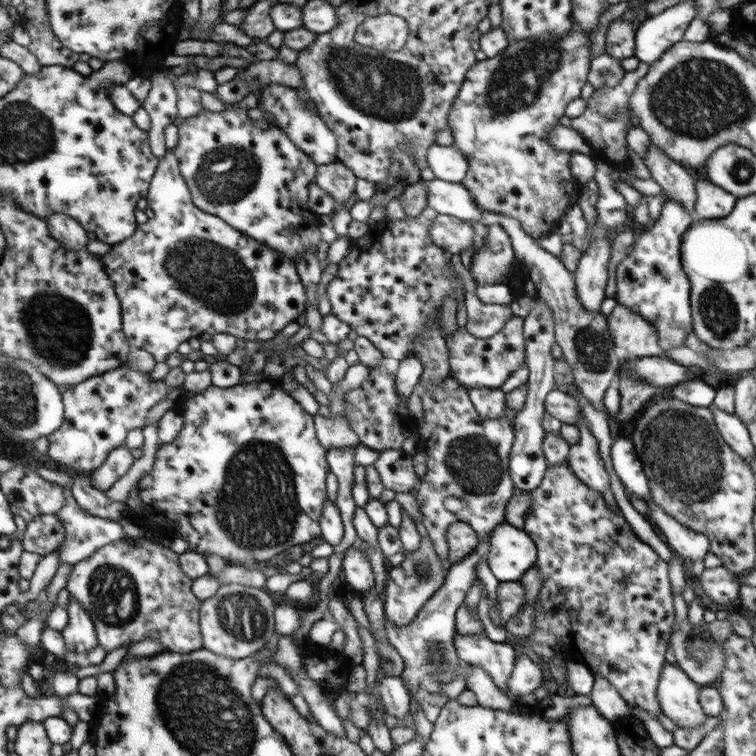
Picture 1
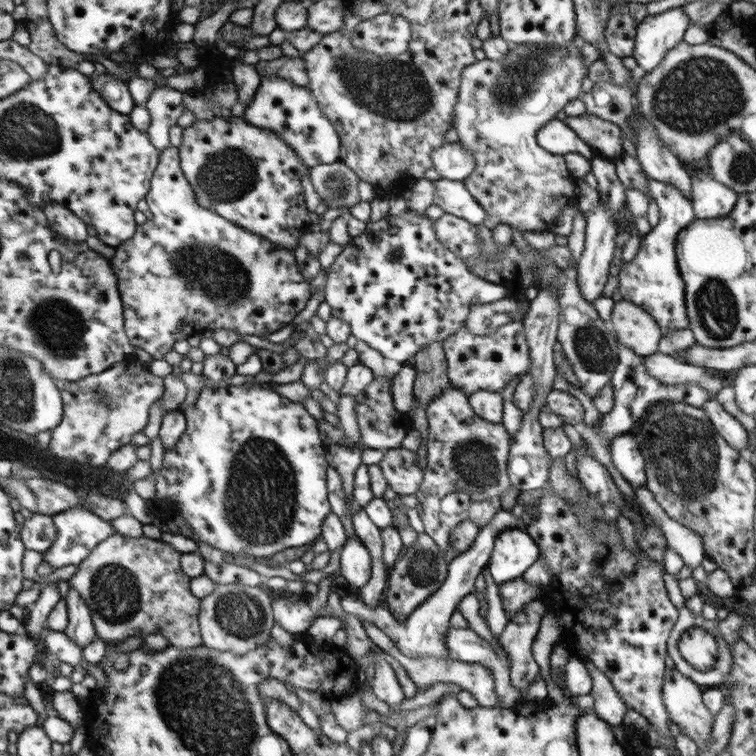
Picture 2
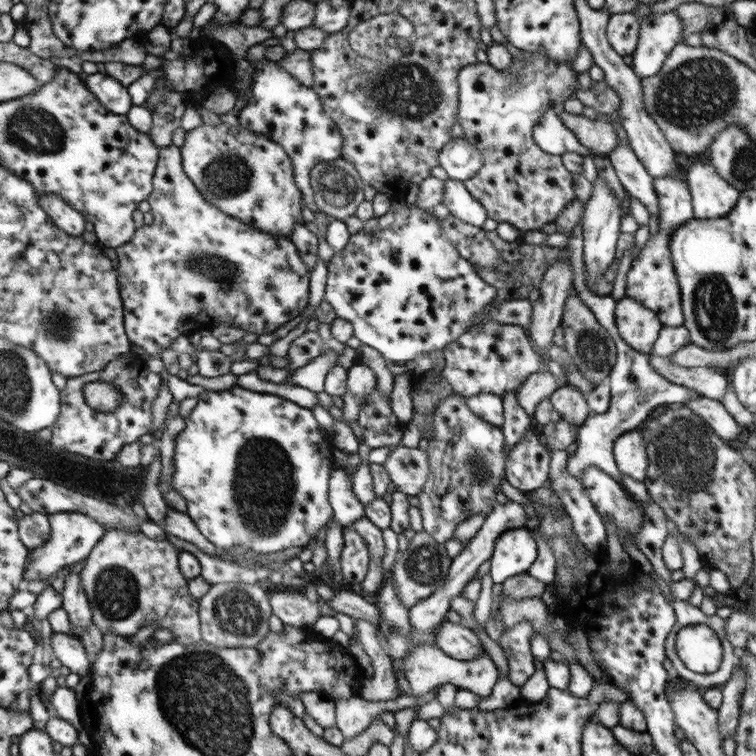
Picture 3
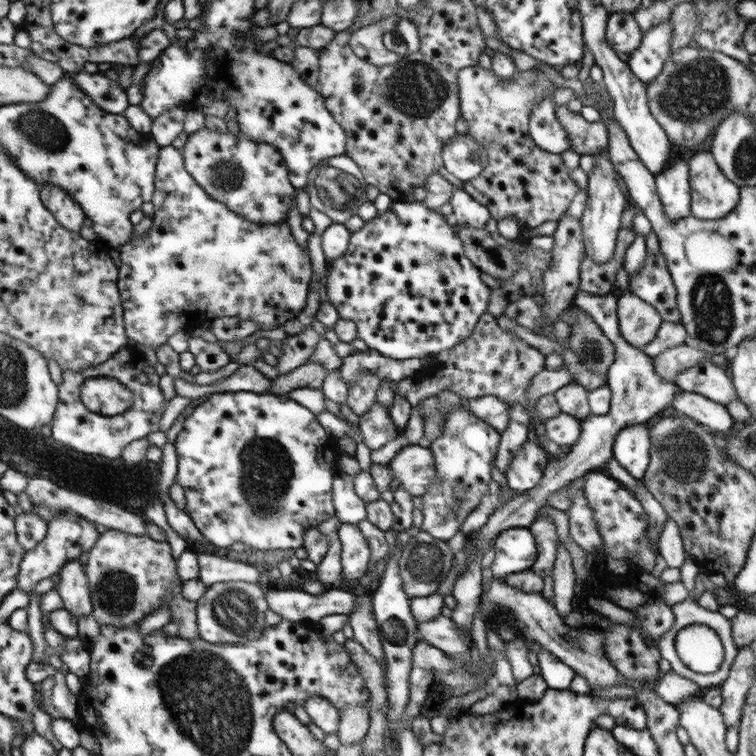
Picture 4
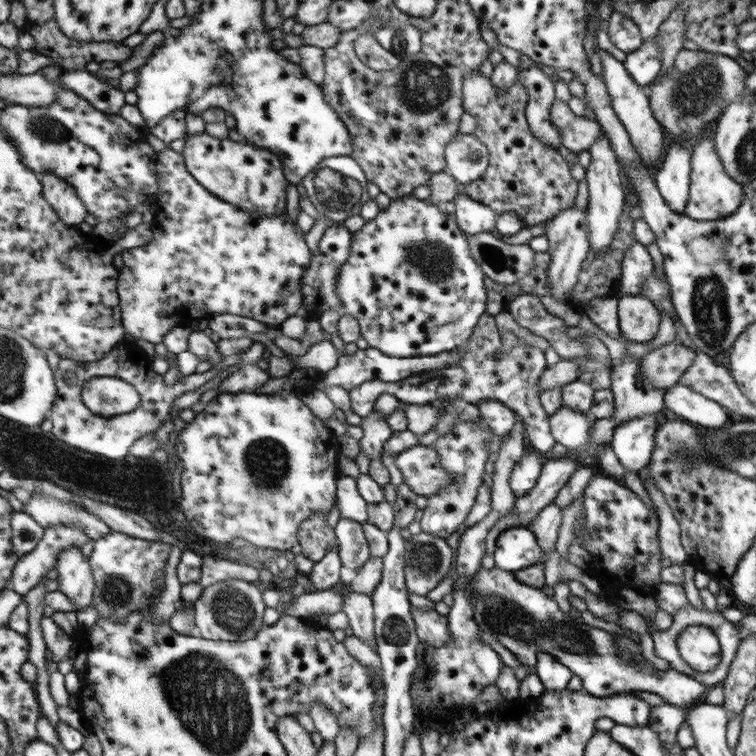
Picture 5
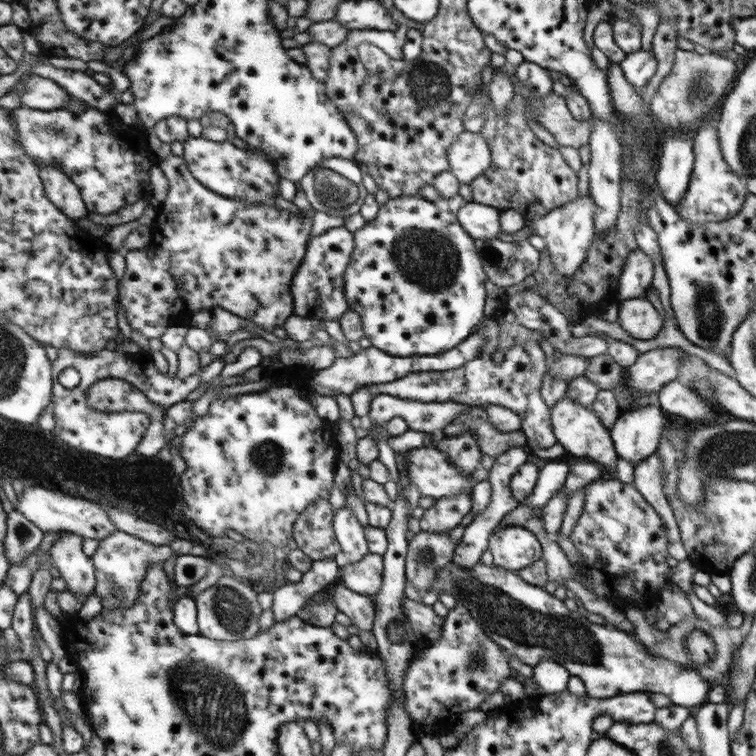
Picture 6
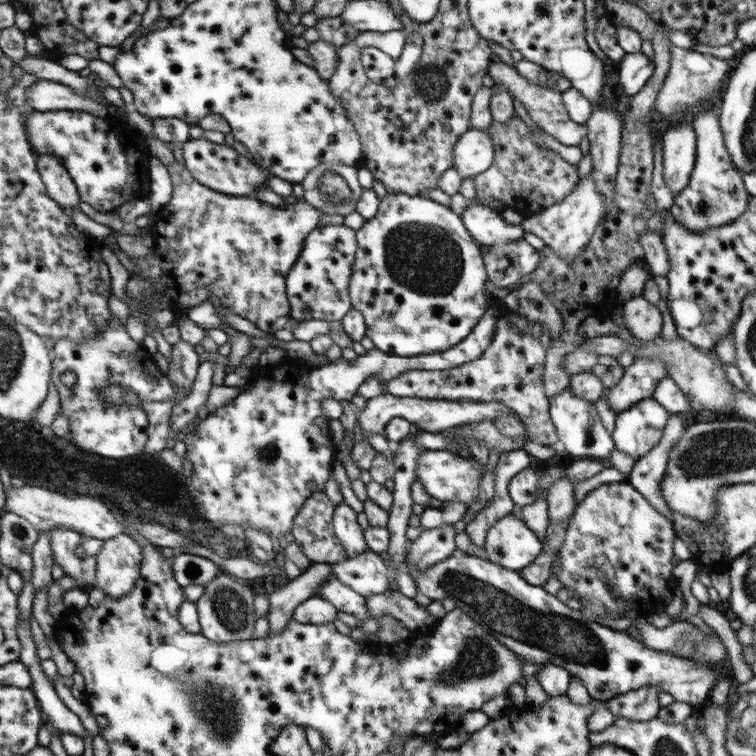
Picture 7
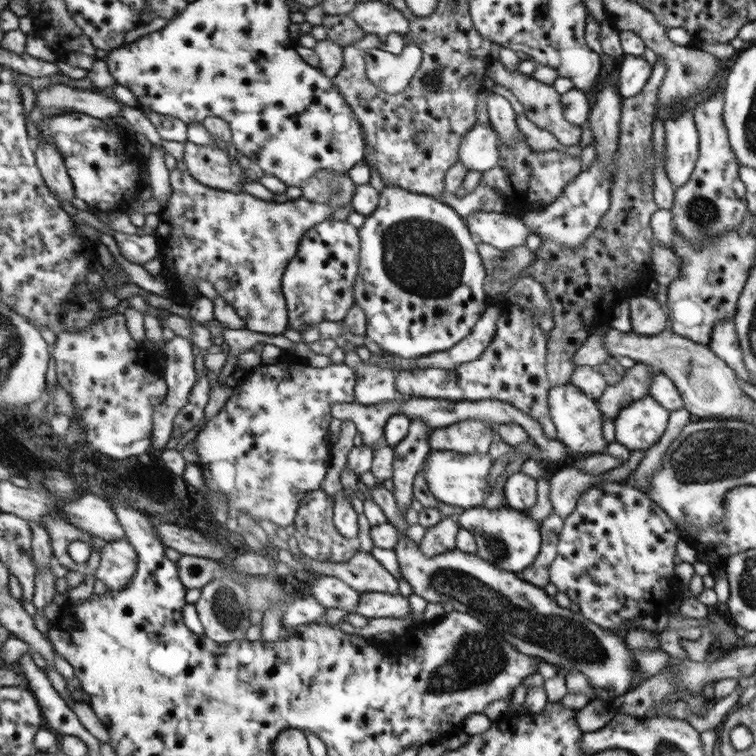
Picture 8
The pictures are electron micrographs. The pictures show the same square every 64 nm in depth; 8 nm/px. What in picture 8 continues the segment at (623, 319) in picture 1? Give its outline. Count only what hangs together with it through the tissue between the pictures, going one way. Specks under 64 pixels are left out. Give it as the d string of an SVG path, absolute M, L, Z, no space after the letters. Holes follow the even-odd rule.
M638 294L628 299L632 332L641 336L656 336L670 324L670 314L655 297Z

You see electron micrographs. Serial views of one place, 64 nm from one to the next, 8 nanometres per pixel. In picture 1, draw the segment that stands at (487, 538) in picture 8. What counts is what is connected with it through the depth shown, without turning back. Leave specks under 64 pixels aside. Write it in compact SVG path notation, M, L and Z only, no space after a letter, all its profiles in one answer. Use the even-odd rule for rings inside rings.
M502 522L493 530L487 563L499 582L518 581L535 566L538 548L523 529Z

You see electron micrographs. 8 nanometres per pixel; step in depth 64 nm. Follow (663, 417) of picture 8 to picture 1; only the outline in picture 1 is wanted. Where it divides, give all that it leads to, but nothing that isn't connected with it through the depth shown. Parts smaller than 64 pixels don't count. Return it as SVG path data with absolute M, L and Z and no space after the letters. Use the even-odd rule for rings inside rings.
M617 437L613 440L610 454L613 469L625 489L638 495L646 502L651 496L648 479L630 437Z

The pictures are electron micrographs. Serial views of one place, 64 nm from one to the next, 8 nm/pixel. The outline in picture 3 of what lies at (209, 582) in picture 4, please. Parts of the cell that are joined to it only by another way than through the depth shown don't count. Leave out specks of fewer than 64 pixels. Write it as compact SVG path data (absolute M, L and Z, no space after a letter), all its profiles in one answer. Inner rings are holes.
M181 540L183 543L182 550L191 552L198 558L201 564L200 576L208 582L210 585L218 583L244 583L254 584L259 582L261 574L256 572L250 572L234 562L226 562L226 560L220 560L220 558L214 558L204 552L202 552L195 544L186 540Z

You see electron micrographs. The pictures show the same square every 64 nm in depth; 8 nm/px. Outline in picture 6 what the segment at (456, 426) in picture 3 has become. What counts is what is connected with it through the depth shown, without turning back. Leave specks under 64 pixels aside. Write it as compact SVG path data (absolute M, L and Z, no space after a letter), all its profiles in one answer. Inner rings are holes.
M466 430L466 432L460 432L458 436L454 437L440 434L438 442L435 444L435 449L447 454L449 462L464 469L474 483L476 481L473 479L473 473L482 456L482 450L480 450L475 438L476 436L472 432ZM456 494L450 498L435 499L435 504L426 509L420 518L422 531L449 533L473 507L472 494Z

